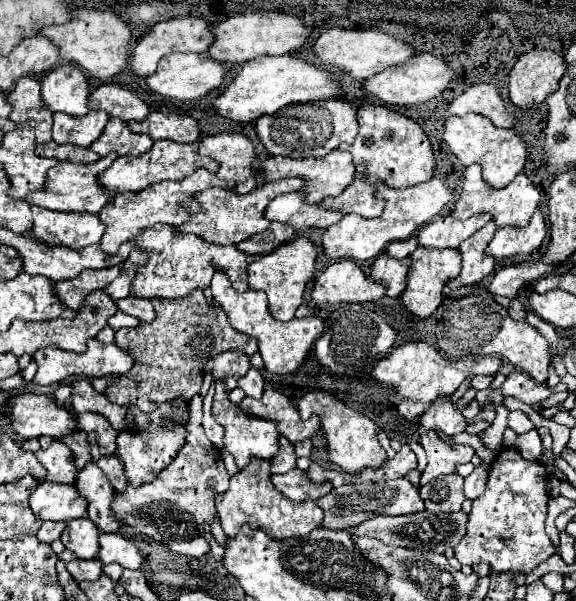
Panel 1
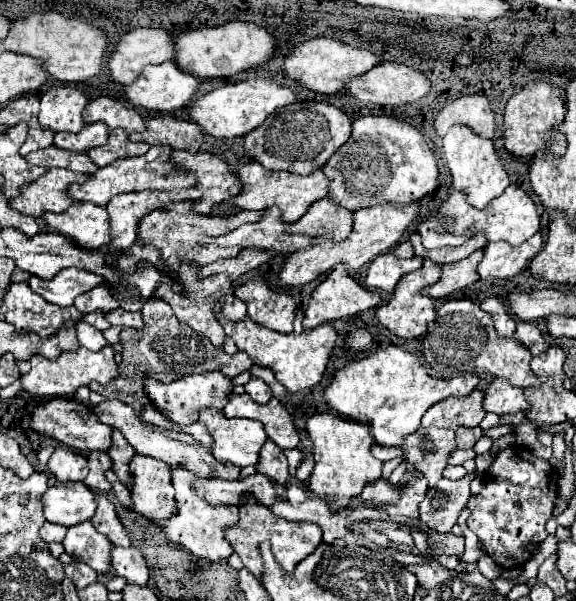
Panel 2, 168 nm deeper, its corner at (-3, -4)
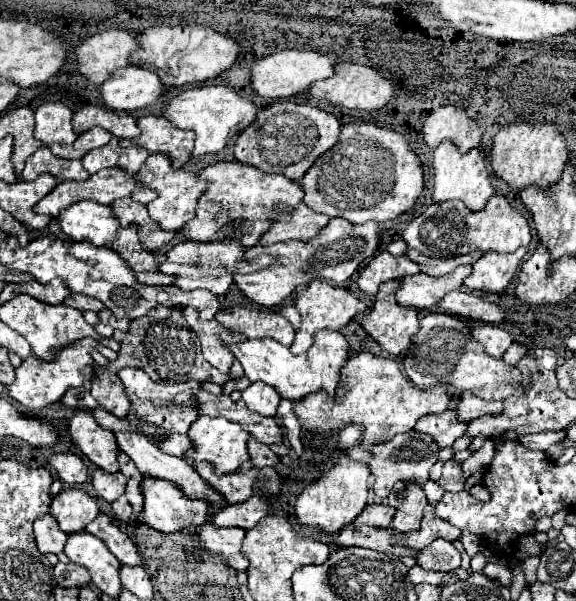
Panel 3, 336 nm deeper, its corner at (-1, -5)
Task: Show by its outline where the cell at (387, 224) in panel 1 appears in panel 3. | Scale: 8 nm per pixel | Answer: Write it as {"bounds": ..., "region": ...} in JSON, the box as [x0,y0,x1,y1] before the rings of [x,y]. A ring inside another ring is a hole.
{"bounds":[234,217,380,307],"region":[[[336,217],[310,243],[290,241],[290,243],[276,243],[276,245],[270,245],[270,247],[262,247],[262,245],[250,247],[248,249],[248,259],[252,259],[260,253],[268,253],[268,255],[276,255],[278,261],[272,263],[266,269],[250,273],[250,275],[236,273],[234,283],[254,303],[264,305],[264,307],[276,307],[286,297],[290,297],[296,291],[296,287],[306,285],[314,279],[328,279],[328,281],[334,281],[334,283],[342,283],[348,277],[352,277],[358,271],[360,263],[374,257],[374,253],[378,249],[378,239],[380,239],[378,233],[380,233],[380,229],[378,229],[376,221],[368,221],[368,223],[362,223],[362,225],[352,225],[350,221],[344,221],[342,217]]]}

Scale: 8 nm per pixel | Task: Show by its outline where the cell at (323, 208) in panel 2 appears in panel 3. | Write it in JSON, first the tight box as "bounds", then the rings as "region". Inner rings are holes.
{"bounds":[260,205,330,245],"region":[[[298,205],[290,219],[280,219],[272,229],[260,239],[260,245],[272,245],[282,241],[310,241],[314,239],[326,225],[330,217],[312,211],[308,205]]]}

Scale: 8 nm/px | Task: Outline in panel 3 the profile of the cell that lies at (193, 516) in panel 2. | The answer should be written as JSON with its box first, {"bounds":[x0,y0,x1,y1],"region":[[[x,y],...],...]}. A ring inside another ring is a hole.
{"bounds":[196,515,248,571],"region":[[[212,515],[196,527],[200,547],[210,555],[222,555],[238,571],[248,569],[248,559],[240,553],[244,533],[246,531],[240,527],[216,527],[212,523]]]}

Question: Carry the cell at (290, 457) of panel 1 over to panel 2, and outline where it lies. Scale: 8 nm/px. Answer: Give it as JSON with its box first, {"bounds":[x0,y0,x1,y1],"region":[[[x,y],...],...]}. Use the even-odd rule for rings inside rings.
{"bounds":[256,440,288,484],"region":[[[268,440],[262,446],[262,452],[260,452],[260,460],[256,464],[256,470],[260,474],[268,476],[274,482],[280,482],[280,484],[286,482],[286,478],[288,478],[288,462],[286,462],[284,452],[272,440]]]}

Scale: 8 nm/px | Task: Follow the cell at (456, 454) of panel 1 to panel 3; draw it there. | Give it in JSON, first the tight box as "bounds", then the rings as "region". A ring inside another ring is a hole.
{"bounds":[368,429,440,499],"region":[[[412,429],[410,433],[396,435],[388,443],[374,445],[370,451],[374,453],[374,459],[368,463],[370,469],[372,469],[372,475],[374,475],[374,485],[372,487],[374,487],[374,493],[384,499],[384,497],[388,497],[388,493],[392,491],[396,481],[412,481],[412,483],[422,487],[428,481],[430,467],[438,461],[440,447],[436,445],[436,441],[432,437]]]}

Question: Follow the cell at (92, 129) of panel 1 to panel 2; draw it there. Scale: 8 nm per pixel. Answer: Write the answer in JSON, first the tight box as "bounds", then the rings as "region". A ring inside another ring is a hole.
{"bounds":[54,122,108,152],"region":[[[102,122],[86,124],[78,134],[66,134],[58,132],[54,136],[54,146],[62,150],[74,150],[74,152],[86,152],[96,146],[104,146],[108,140],[108,126]]]}

